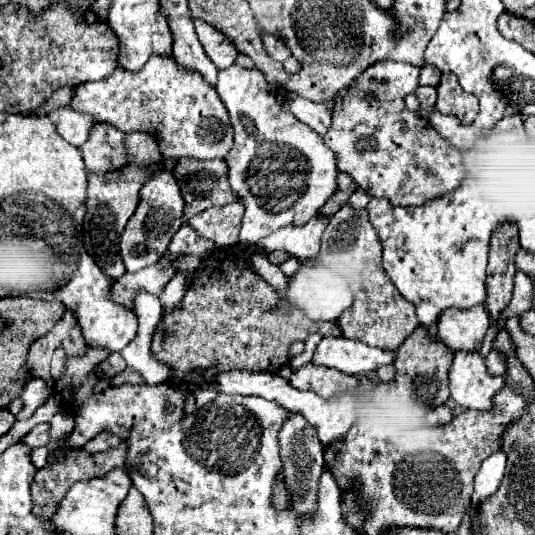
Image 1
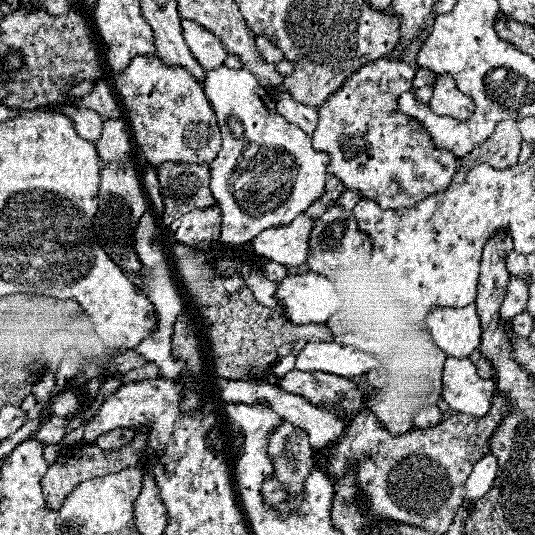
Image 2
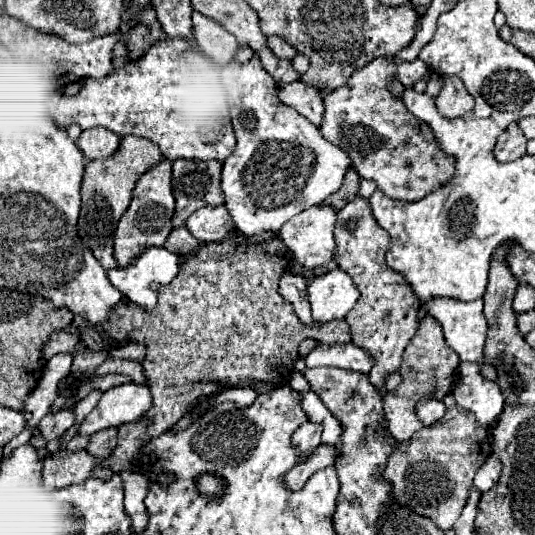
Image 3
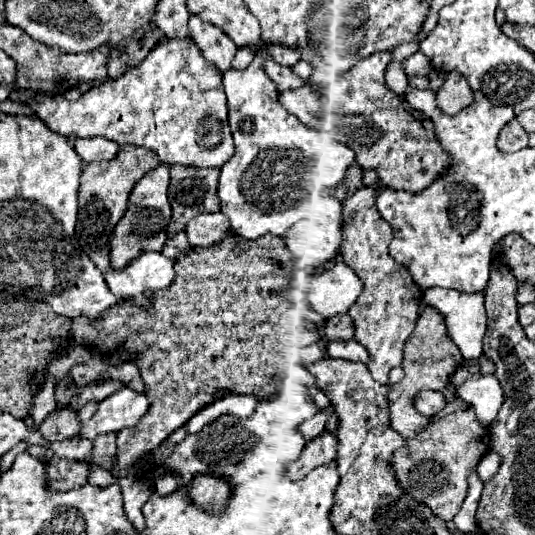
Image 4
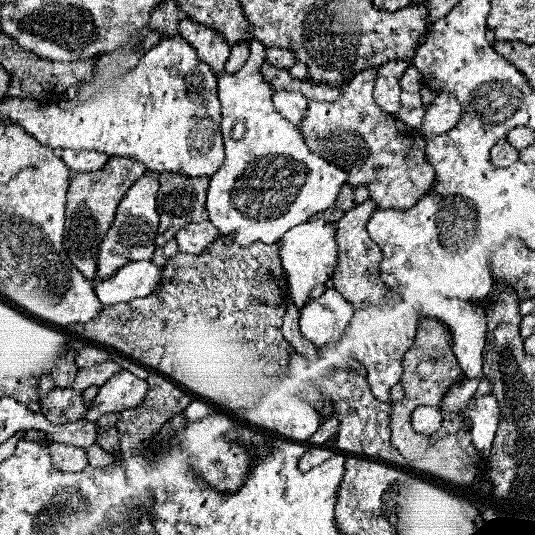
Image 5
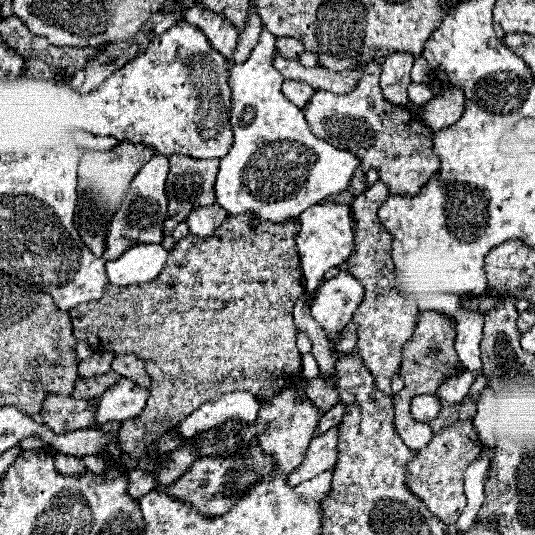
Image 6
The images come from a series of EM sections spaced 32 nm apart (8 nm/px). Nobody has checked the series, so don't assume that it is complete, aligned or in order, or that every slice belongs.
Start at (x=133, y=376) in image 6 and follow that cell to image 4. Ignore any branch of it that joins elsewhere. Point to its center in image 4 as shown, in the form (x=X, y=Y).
(x=128, y=373)

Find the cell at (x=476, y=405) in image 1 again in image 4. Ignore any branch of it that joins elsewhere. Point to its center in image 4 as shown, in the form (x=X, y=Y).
(x=483, y=392)

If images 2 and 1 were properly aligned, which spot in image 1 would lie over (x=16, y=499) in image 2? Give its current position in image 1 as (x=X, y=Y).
(x=8, y=501)

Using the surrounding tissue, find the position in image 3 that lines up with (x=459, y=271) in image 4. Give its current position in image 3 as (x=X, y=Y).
(x=458, y=278)

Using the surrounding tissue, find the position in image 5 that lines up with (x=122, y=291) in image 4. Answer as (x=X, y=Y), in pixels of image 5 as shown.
(x=112, y=301)

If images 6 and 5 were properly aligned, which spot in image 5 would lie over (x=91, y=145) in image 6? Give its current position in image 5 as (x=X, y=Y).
(x=80, y=164)

